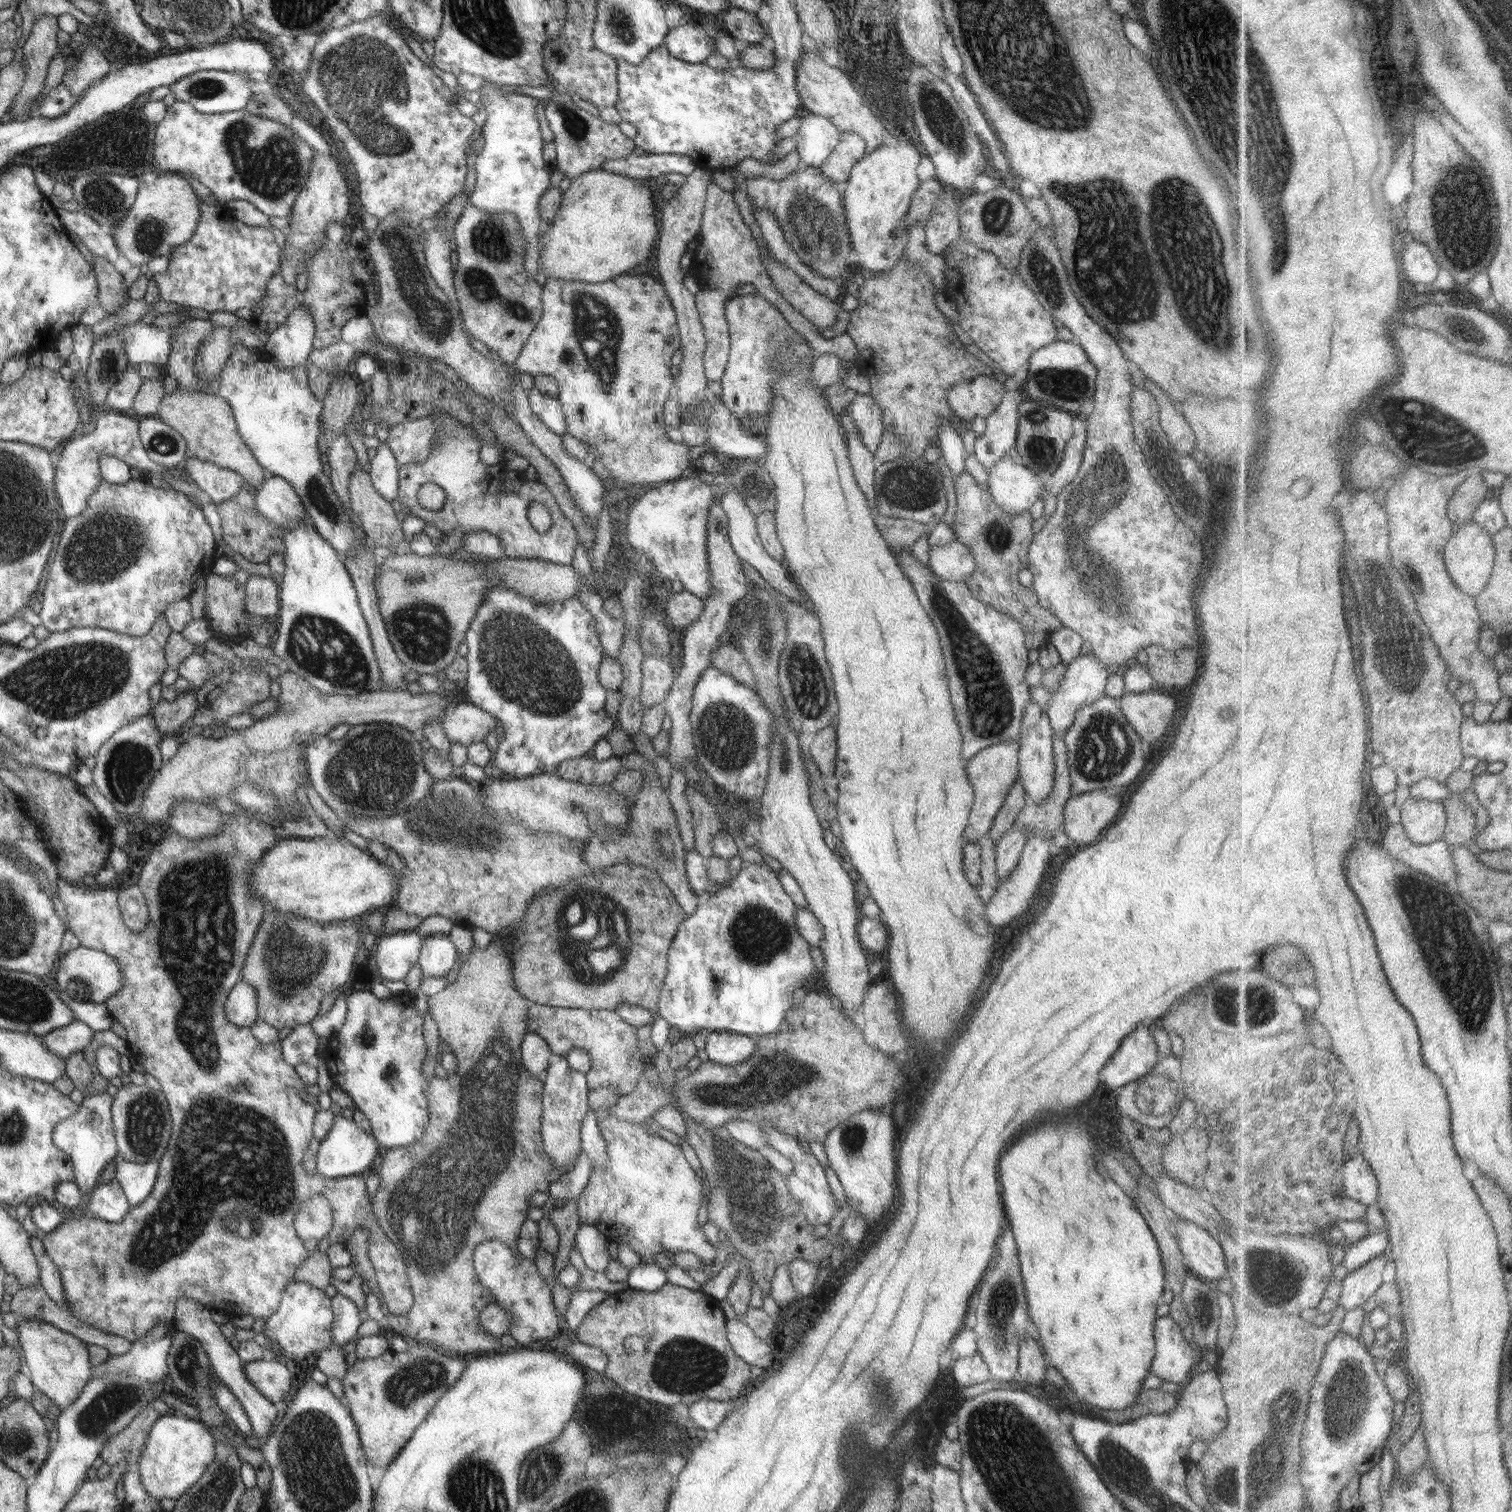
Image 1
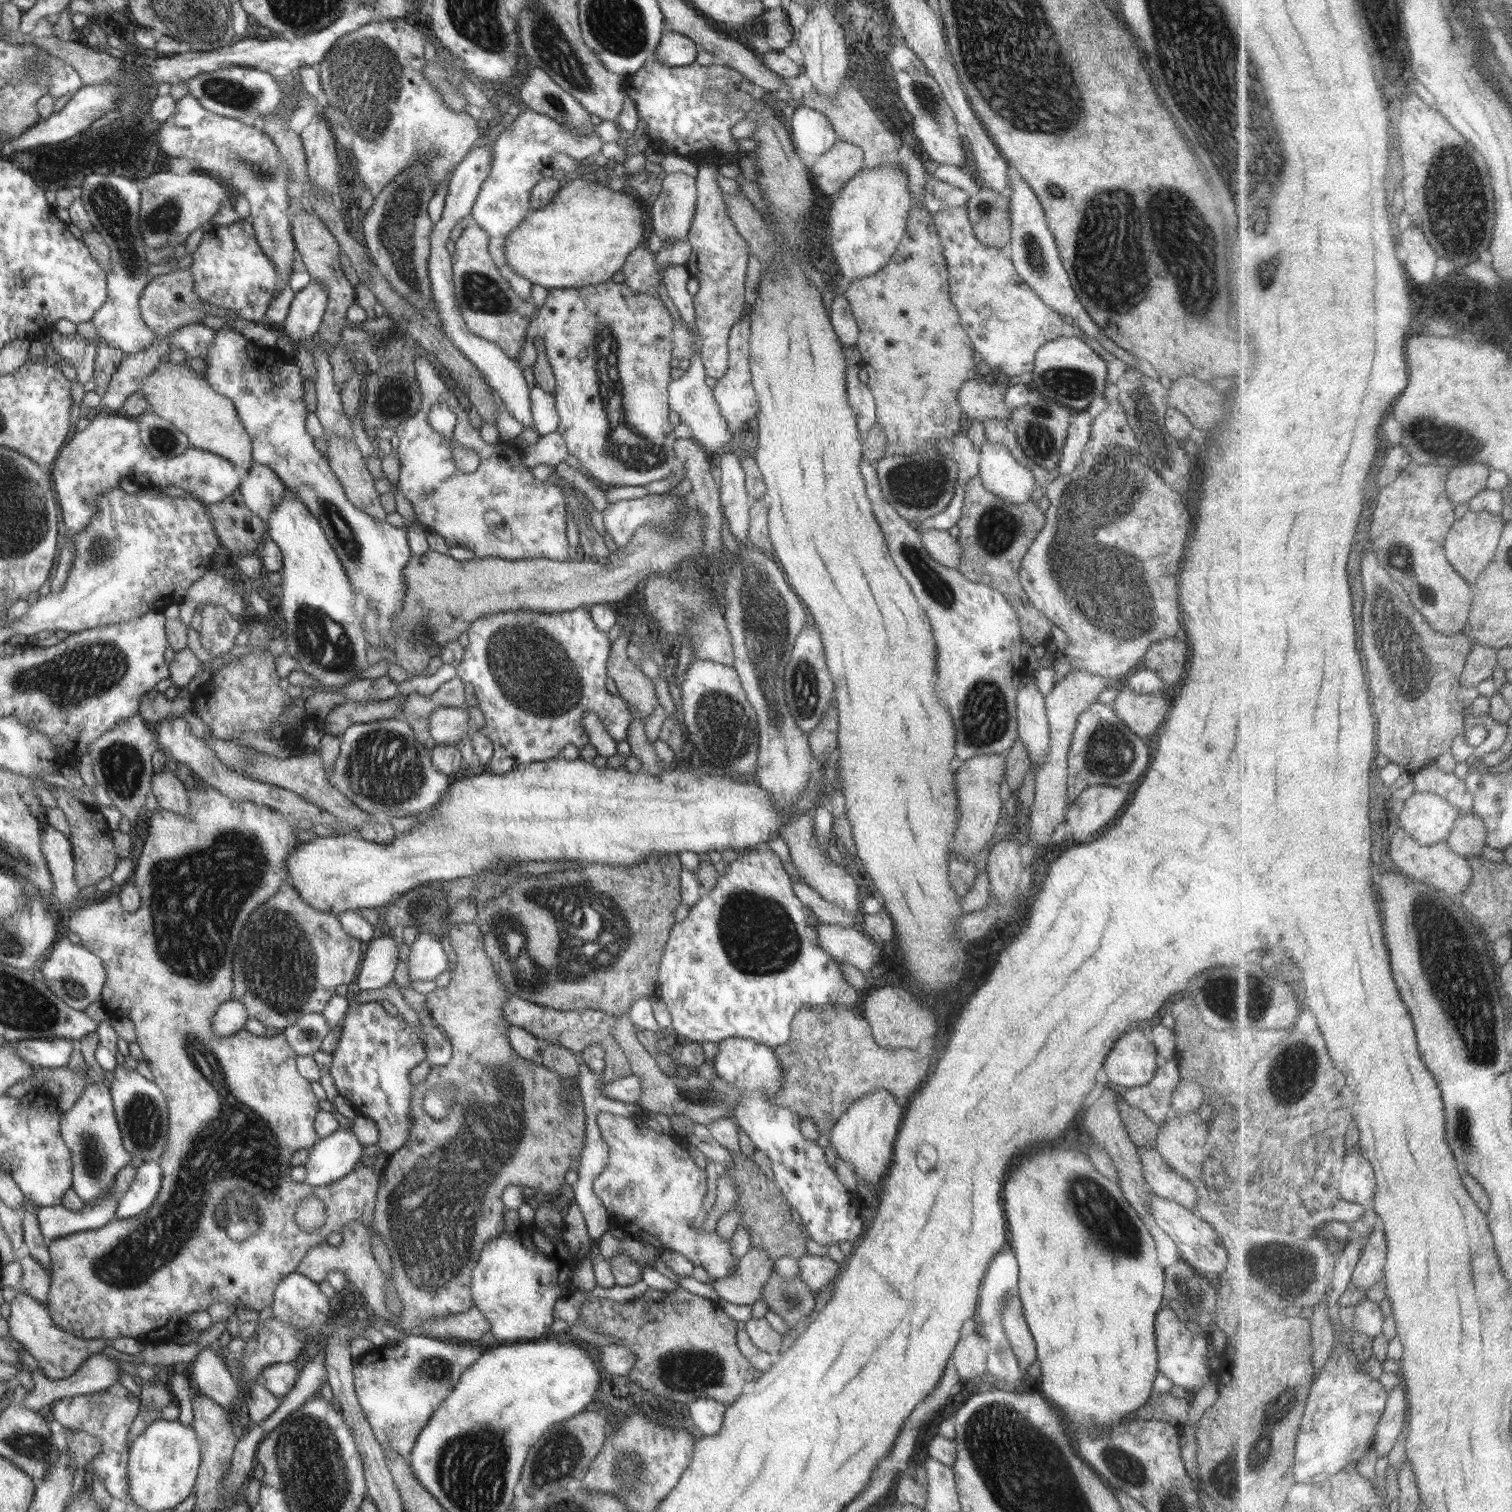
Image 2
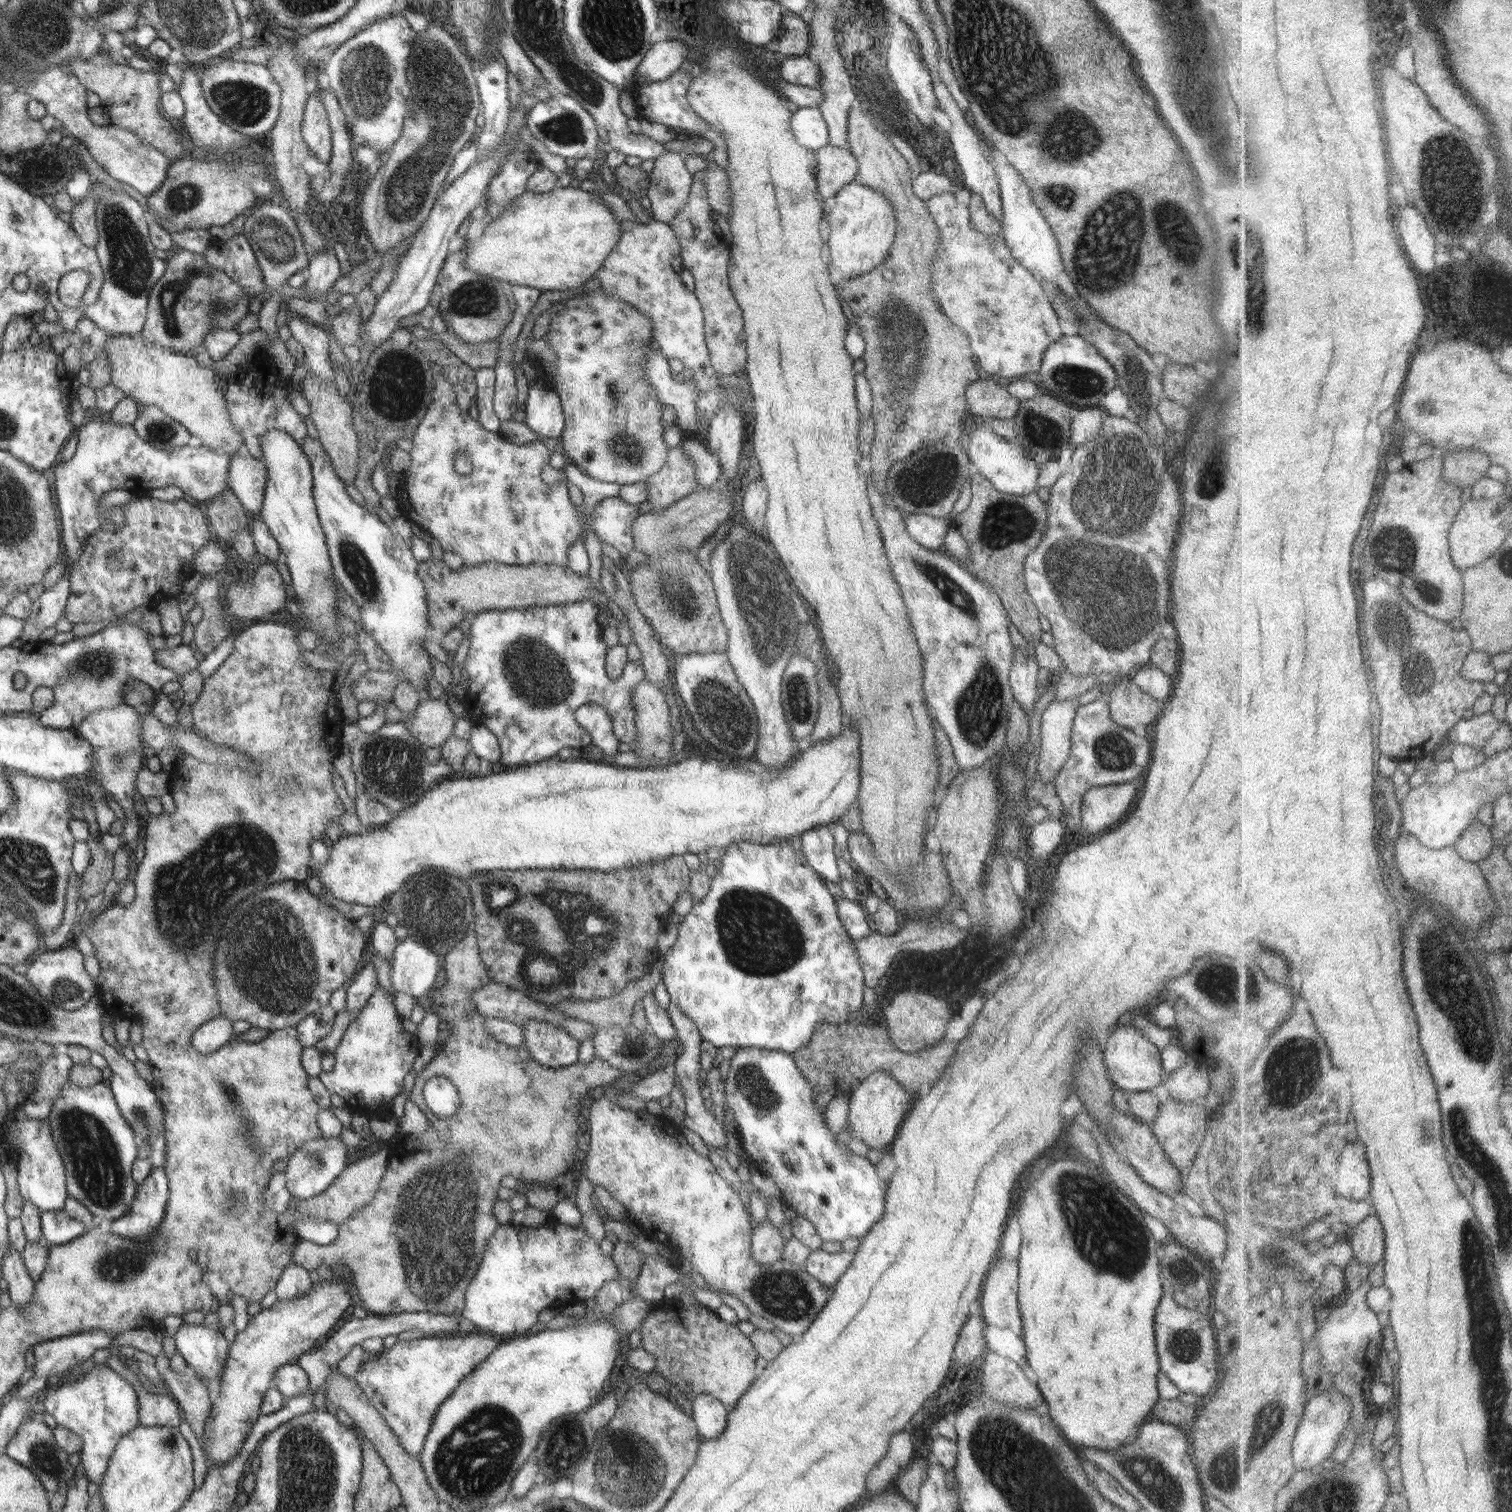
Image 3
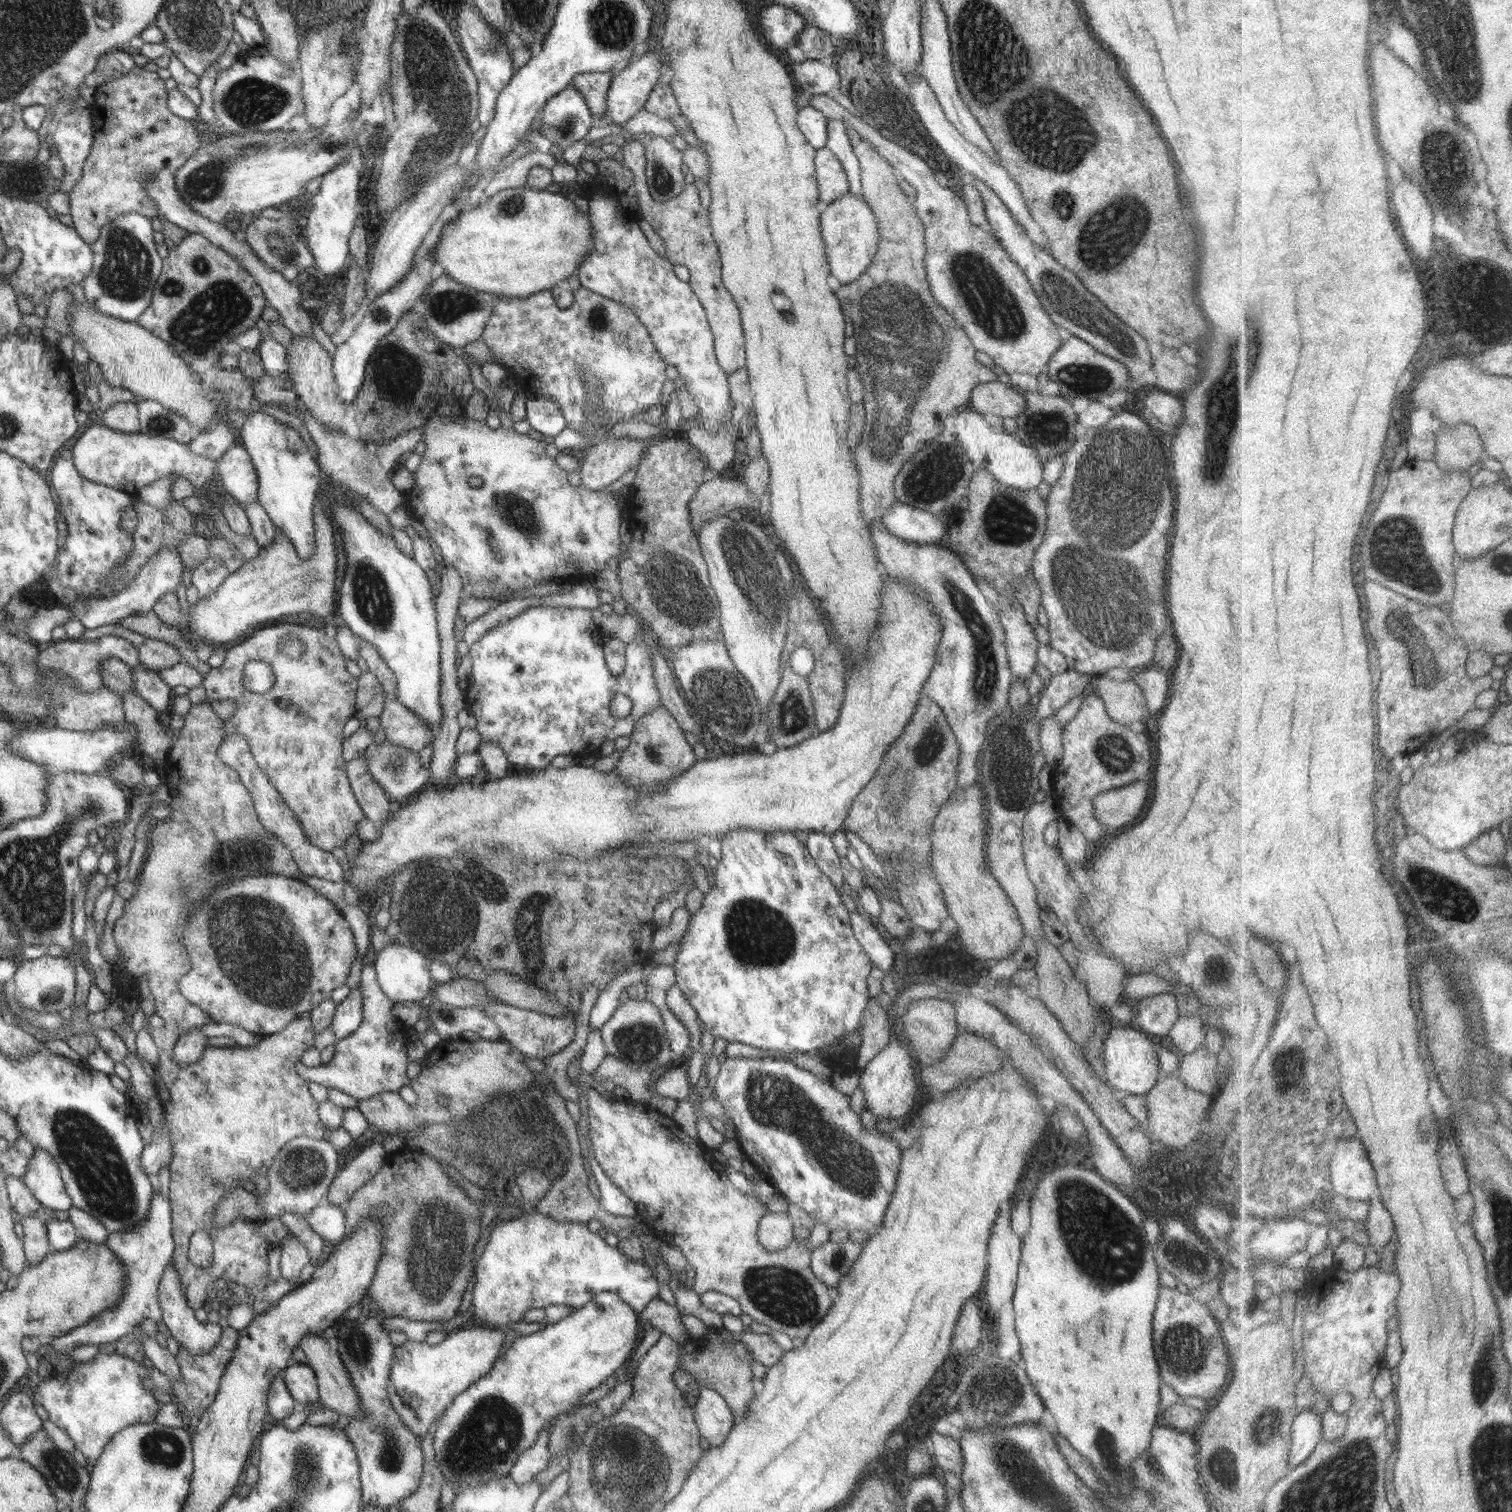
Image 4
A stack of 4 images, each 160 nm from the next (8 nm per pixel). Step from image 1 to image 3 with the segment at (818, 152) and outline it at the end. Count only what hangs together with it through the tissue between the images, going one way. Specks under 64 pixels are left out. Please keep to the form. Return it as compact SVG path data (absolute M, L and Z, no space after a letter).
M818 107L799 108L792 113L791 131L801 144L817 152L829 144L829 128Z

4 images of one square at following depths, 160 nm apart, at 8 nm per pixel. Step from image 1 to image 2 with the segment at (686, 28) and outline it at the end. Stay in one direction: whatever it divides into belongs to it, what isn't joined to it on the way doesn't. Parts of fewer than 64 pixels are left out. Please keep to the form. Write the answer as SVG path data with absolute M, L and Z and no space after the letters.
M678 32L664 33L654 52L654 58L668 66L688 66L697 60L697 55L698 46Z

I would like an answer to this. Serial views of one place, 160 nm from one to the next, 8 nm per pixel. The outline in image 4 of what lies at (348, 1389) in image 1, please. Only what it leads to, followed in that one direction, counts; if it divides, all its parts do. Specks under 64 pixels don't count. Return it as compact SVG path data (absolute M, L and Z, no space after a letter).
M487 1326L468 1327L448 1333L441 1343L406 1341L393 1354L387 1390L394 1410L416 1436L423 1438L443 1410L473 1382L485 1375L500 1357L507 1330Z

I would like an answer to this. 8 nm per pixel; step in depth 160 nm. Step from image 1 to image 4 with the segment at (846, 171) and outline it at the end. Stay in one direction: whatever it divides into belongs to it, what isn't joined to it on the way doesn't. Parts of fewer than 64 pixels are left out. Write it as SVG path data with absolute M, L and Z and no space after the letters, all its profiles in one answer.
M828 148L817 149L814 165L822 205L828 206L850 192L849 180L843 165Z

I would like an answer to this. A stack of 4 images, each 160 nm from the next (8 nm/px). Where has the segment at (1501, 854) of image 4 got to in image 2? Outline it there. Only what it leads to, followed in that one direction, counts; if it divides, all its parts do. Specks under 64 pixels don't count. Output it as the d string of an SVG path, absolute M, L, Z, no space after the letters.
M1463 812L1448 842L1458 854L1471 857L1482 855L1484 848L1489 845L1488 837L1488 827L1484 818L1476 812Z

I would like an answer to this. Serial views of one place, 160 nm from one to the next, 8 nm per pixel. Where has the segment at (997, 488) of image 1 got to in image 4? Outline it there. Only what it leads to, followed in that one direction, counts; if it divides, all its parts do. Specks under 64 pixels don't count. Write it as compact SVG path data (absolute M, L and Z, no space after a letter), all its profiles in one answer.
M965 407L956 412L949 421L949 427L965 450L966 456L978 469L987 470L1000 484L1008 489L1028 491L1036 489L1043 481L1043 462L1039 454L1016 434L993 427L989 418Z

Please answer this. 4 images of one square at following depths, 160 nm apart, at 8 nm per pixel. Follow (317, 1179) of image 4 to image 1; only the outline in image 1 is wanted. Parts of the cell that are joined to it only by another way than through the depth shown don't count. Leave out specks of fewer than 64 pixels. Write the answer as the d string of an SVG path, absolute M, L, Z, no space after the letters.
M339 1115L334 1118L334 1124L329 1131L328 1138L320 1141L316 1156L316 1173L327 1179L360 1175L360 1172L368 1170L368 1166L378 1156L378 1141L374 1135L368 1134L354 1120Z

